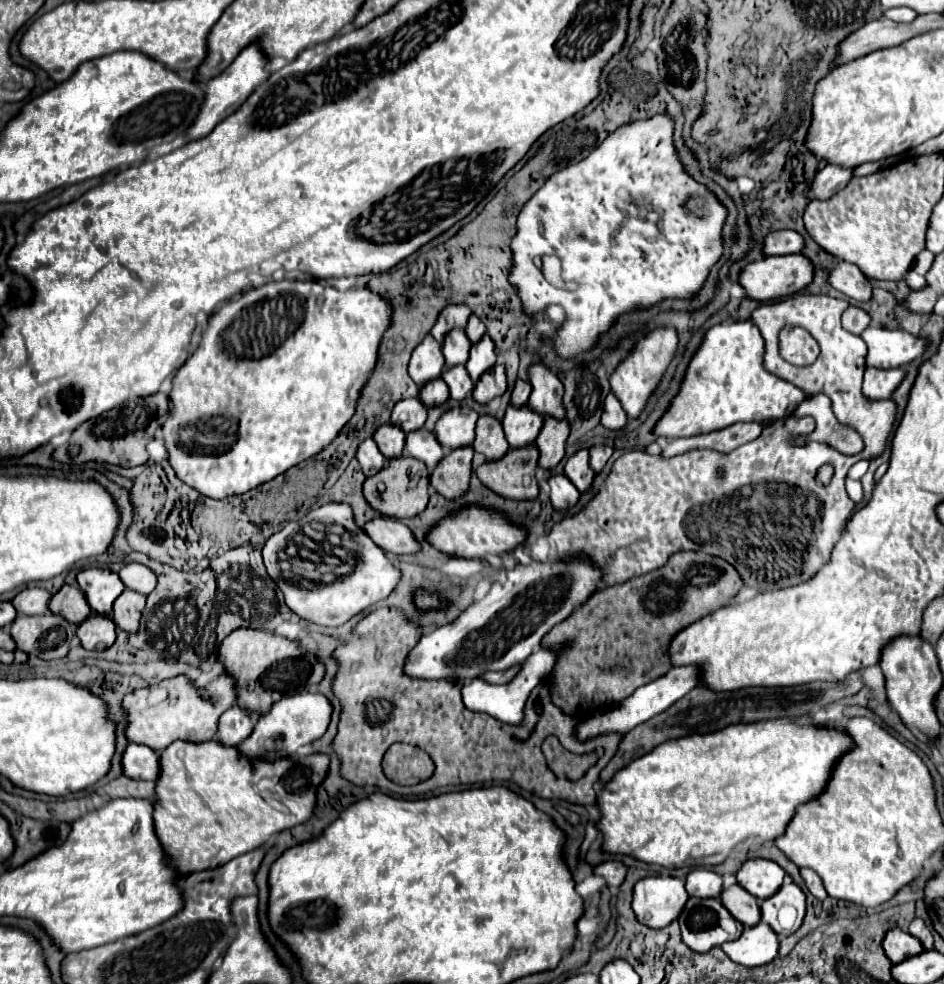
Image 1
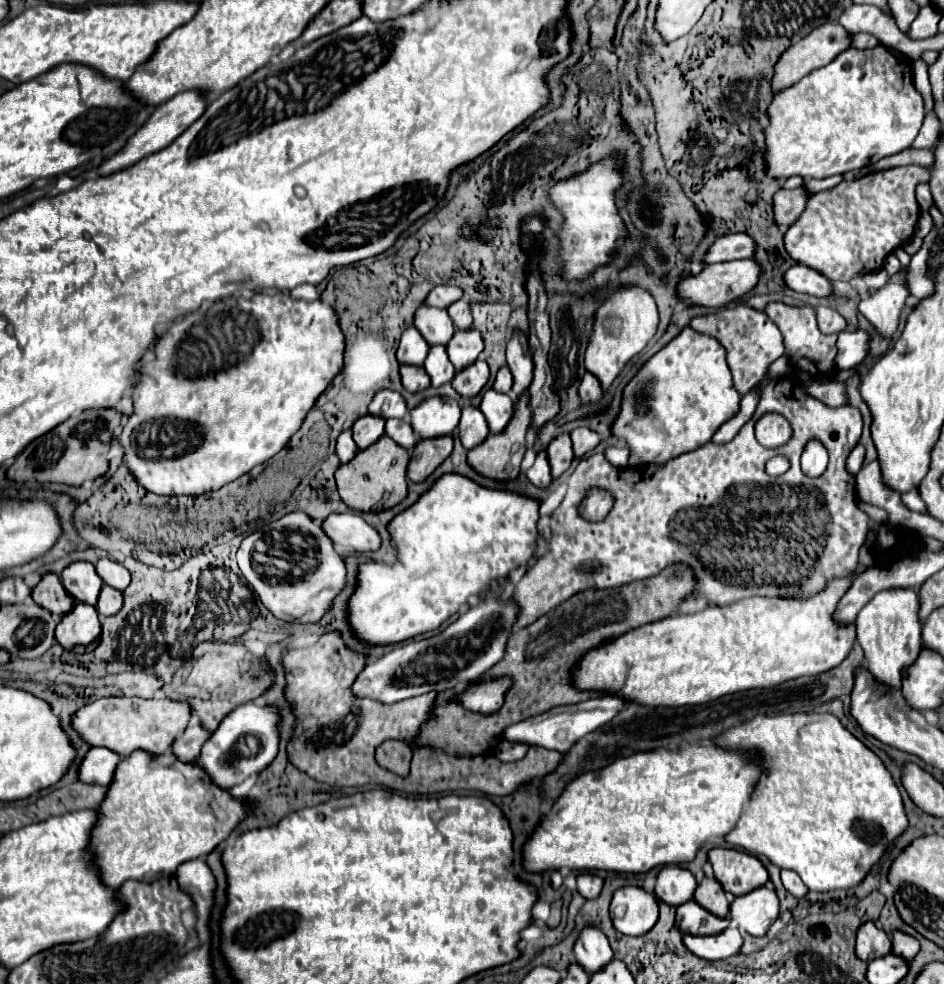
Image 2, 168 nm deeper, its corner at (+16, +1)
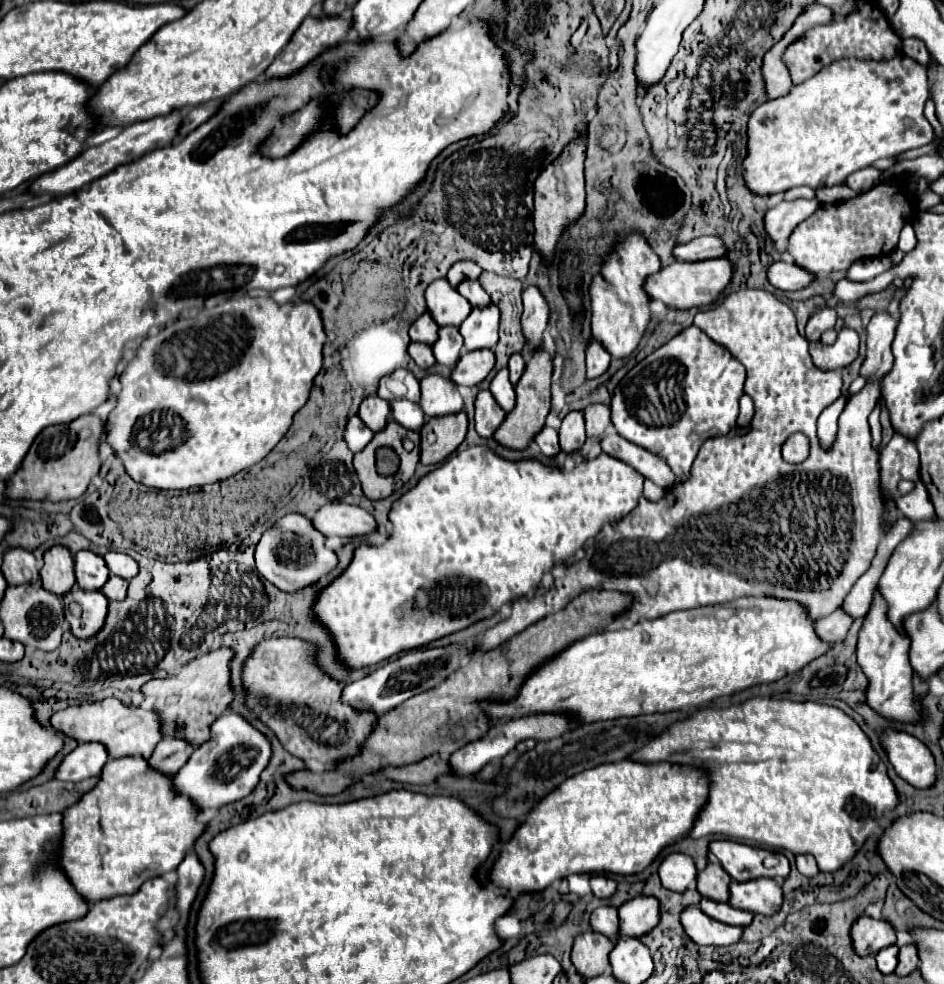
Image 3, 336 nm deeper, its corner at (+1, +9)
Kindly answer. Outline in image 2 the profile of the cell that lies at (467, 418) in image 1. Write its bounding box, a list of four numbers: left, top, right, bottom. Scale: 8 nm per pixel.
[410,396,460,438]

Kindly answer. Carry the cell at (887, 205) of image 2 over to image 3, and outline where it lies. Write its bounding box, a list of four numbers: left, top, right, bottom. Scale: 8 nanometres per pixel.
[787,178,917,274]

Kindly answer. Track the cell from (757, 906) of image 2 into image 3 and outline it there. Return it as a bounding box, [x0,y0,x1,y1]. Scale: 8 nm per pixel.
[729,878,783,916]

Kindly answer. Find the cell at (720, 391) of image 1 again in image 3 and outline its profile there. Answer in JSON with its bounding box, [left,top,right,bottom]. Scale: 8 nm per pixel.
[611,326,743,480]

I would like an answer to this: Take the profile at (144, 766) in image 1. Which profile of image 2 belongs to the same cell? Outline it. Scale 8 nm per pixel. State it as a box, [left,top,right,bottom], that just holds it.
[78,748,120,786]

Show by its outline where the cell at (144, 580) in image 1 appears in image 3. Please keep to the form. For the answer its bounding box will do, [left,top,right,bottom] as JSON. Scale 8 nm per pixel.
[105,552,139,580]

